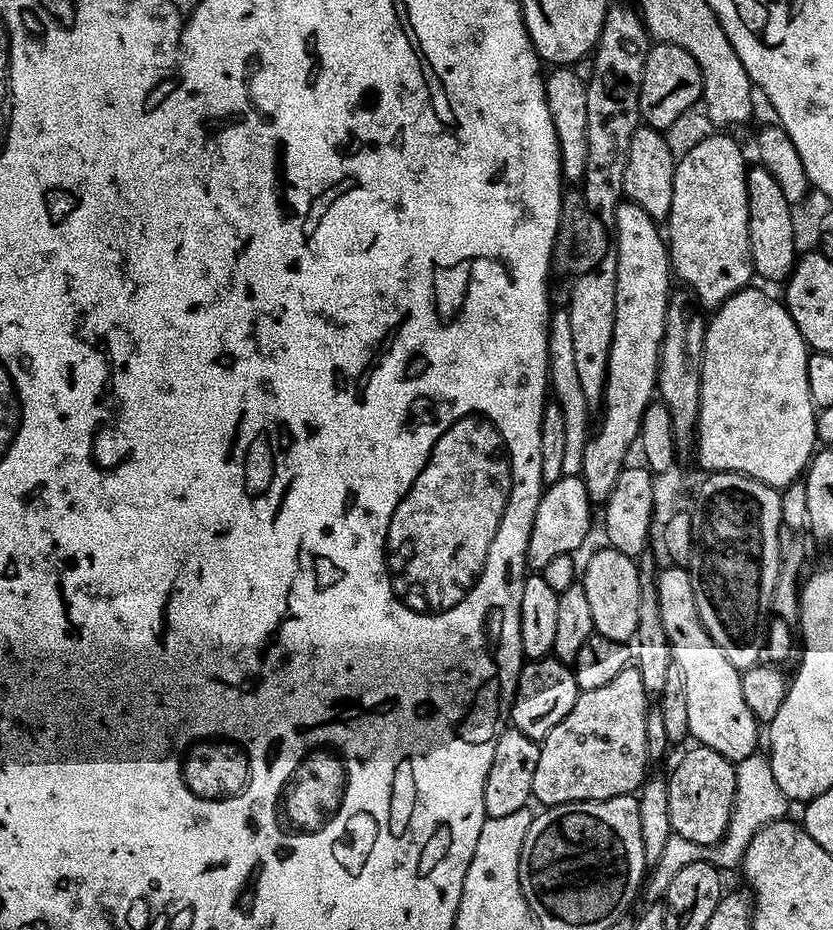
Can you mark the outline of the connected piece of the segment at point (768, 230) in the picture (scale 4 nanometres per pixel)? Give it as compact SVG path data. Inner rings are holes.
M761 166L749 167L746 178L748 199L748 241L752 255L752 271L764 280L787 281L796 267L796 224L792 221L793 205L782 194L782 188L769 170Z

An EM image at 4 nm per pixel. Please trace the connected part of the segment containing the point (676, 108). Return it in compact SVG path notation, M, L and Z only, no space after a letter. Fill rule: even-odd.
M653 43L646 54L646 66L642 70L642 86L640 87L640 119L647 127L657 130L668 130L675 120L680 120L684 112L688 112L696 104L700 95L705 95L704 75L691 54L677 44Z

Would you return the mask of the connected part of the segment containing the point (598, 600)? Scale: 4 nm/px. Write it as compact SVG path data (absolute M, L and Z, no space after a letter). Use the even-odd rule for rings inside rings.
M603 546L582 564L582 583L594 618L595 633L608 639L628 642L638 626L640 569L633 557Z

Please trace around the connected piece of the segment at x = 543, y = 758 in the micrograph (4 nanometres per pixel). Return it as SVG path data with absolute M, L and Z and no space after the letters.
M627 666L604 686L581 691L580 696L574 702L574 710L570 710L570 714L566 714L566 718L562 718L562 722L558 722L558 726L554 726L554 730L550 730L550 734L546 734L546 738L539 741L538 770L534 770L534 786L532 787L535 803L540 803L540 806L551 806L553 804L573 804L583 800L605 800L615 796L633 795L646 779L644 771L649 771L650 768L648 751L646 750L646 714L649 707L650 697L646 690L643 689L642 674L635 666Z

